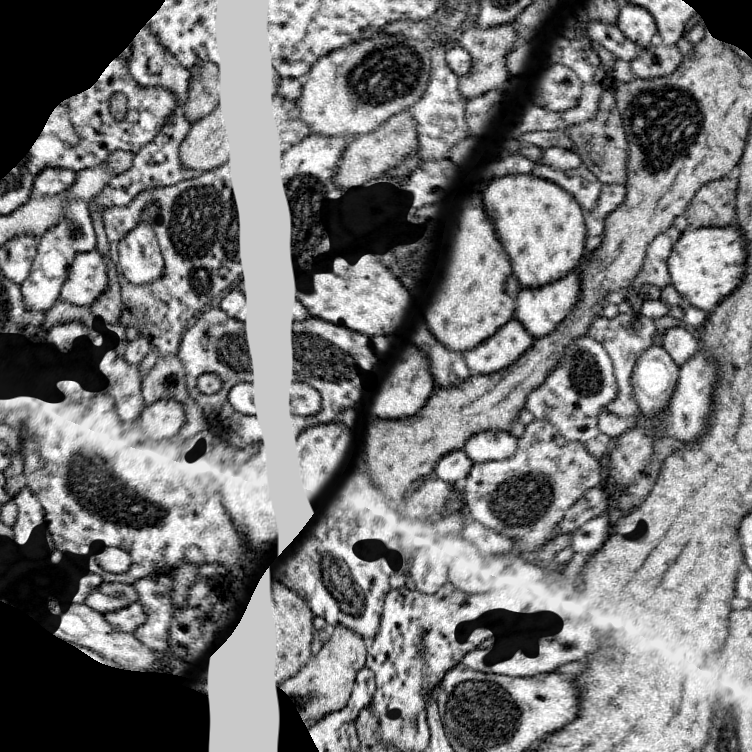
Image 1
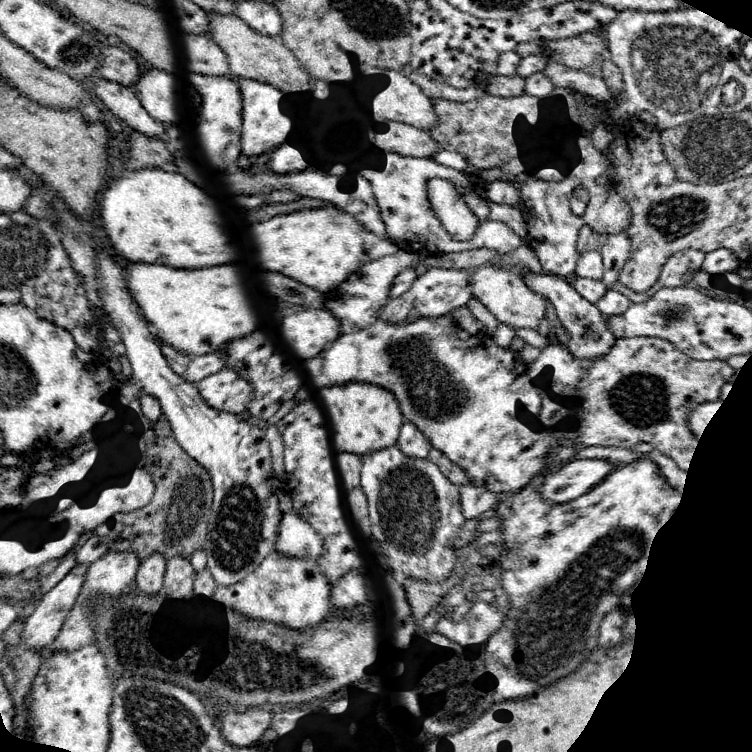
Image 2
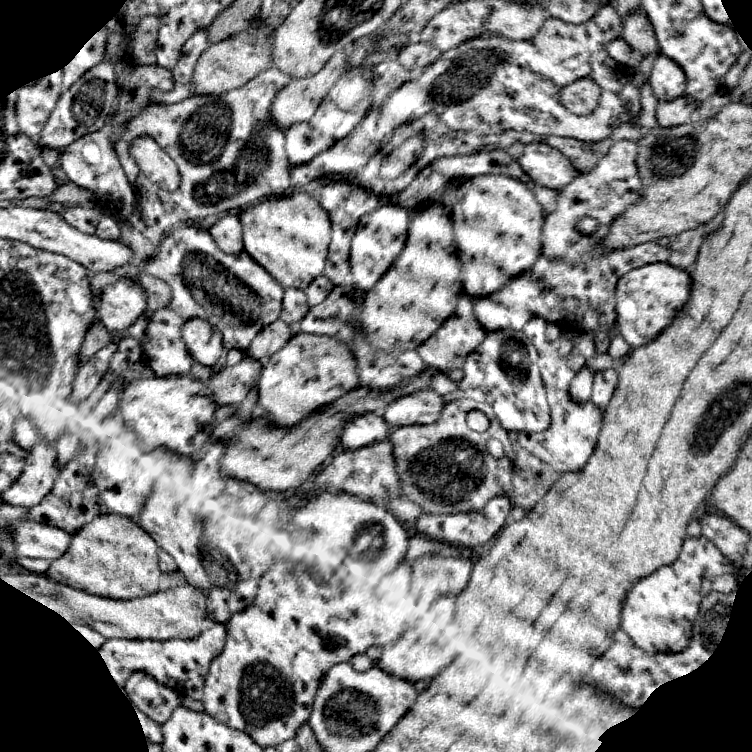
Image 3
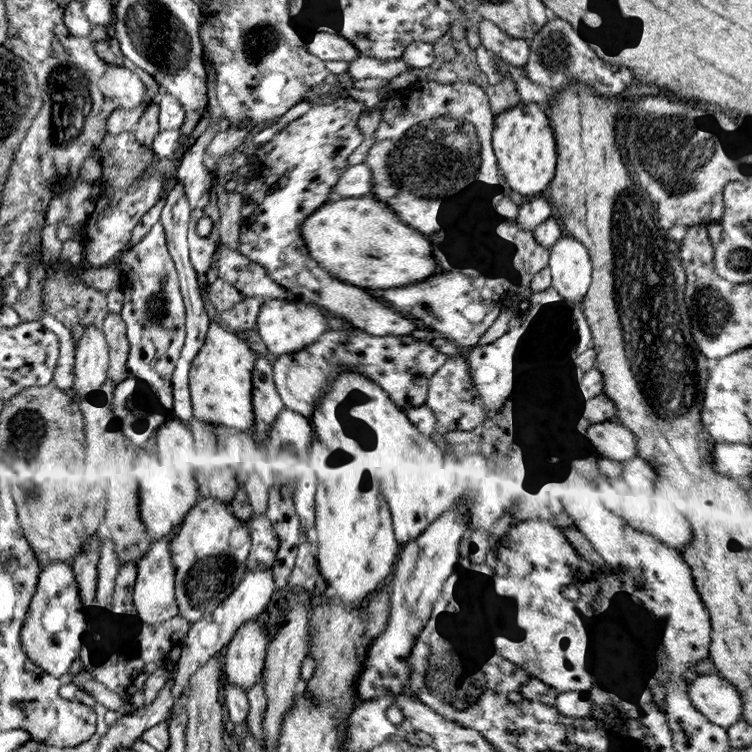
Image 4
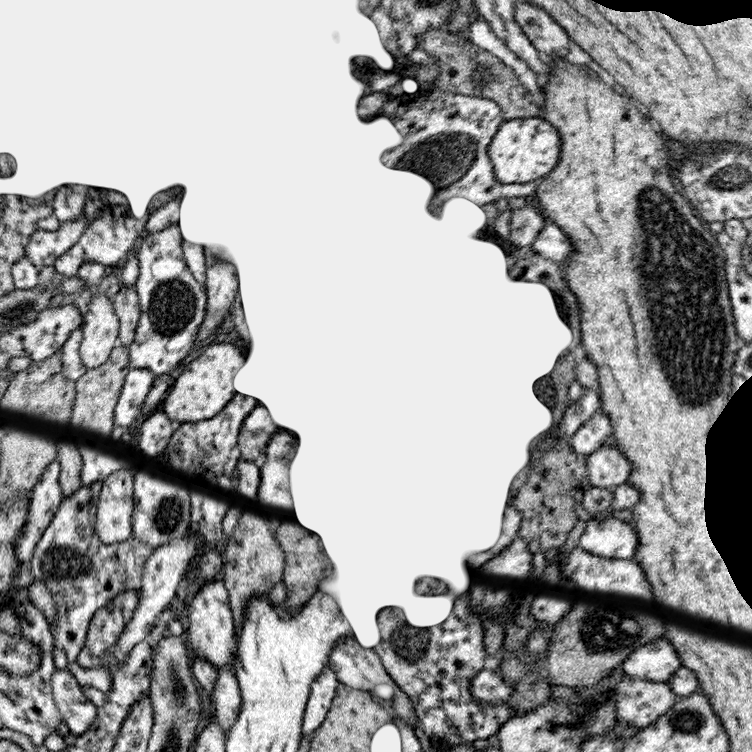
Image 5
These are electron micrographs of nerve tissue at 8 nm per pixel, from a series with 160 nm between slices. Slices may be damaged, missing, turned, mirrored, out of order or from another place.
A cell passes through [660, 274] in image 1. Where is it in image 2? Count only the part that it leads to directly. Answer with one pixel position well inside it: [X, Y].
[408, 508]

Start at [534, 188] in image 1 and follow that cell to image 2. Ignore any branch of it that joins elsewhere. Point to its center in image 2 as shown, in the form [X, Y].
[359, 417]

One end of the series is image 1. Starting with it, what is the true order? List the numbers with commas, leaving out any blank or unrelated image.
1, 3, 5, 4, 2

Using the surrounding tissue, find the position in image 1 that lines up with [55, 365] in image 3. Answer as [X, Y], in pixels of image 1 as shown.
[152, 498]

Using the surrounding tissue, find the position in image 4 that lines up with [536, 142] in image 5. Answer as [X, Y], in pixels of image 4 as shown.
[528, 131]

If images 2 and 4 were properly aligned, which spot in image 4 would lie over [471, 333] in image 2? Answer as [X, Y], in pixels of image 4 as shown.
[233, 210]

